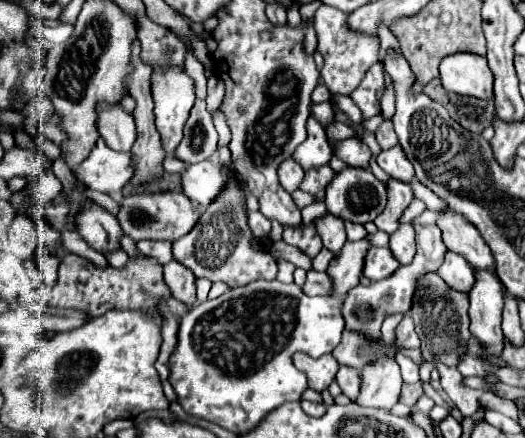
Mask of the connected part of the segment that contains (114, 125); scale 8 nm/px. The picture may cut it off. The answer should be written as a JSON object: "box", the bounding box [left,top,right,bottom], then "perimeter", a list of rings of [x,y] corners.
{"box":[98,103,136,151],"perimeter":[[[98,103],[98,133],[116,151],[130,151],[136,141],[134,117],[120,103]]]}

